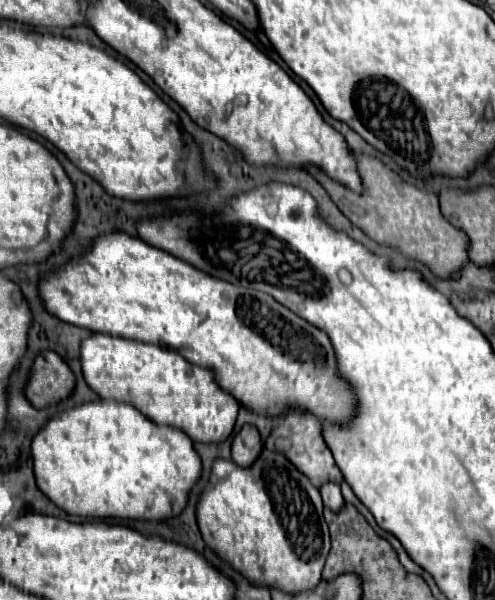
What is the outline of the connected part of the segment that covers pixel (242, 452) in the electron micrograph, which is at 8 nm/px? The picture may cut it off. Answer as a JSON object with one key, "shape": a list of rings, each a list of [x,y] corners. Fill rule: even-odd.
{"shape":[[[244,425],[232,441],[232,461],[236,461],[238,465],[250,465],[252,459],[258,457],[260,449],[262,449],[262,441],[256,427]]]}

